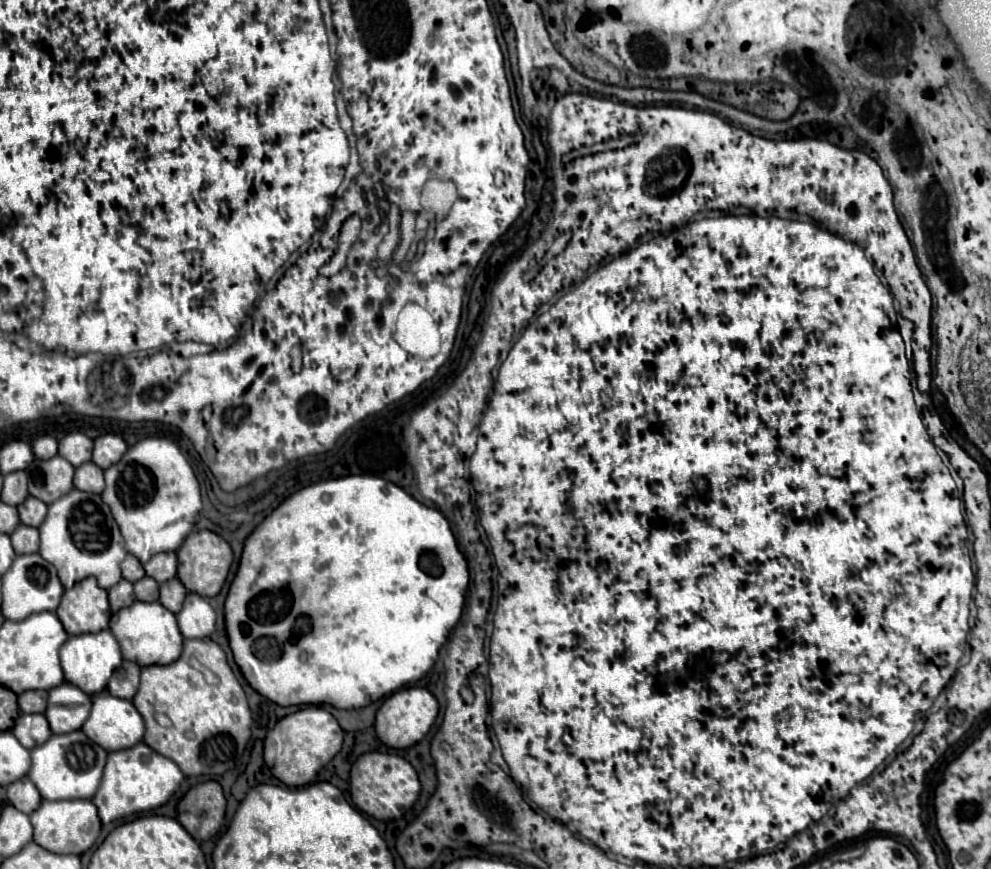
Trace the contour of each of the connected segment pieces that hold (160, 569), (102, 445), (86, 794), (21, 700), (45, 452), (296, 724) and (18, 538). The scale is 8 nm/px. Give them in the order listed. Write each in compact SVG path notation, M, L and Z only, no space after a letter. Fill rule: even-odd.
M158 553L152 555L152 559L144 565L146 575L156 579L158 583L164 583L172 577L176 577L176 553Z
M102 435L94 441L94 453L92 453L92 461L102 467L102 469L108 469L110 465L118 463L118 459L126 453L126 443L122 437L118 435Z
M72 731L66 735L52 735L46 743L30 751L32 767L28 771L30 781L40 791L42 799L92 799L98 783L102 779L102 769L106 765L108 753L90 741L82 731Z
M24 691L18 695L18 707L22 713L44 713L48 691Z
M44 435L44 437L38 437L34 443L34 455L36 459L52 459L56 455L56 449L58 449L58 443L54 437L50 435Z
M308 705L292 715L286 715L276 723L272 731L268 731L264 739L264 761L270 767L272 775L282 783L290 787L308 785L310 781L314 781L318 771L340 751L342 741L344 741L344 731L338 725L336 717L322 707Z
M18 525L16 531L10 535L12 539L12 547L18 555L24 555L24 553L36 553L38 551L38 543L40 543L40 537L38 537L38 529L34 527L28 527L28 525Z

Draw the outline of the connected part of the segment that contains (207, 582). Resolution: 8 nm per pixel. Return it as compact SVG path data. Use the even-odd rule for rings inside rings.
M204 529L204 531L190 533L184 539L182 547L178 549L178 579L182 581L182 585L188 591L198 593L202 597L214 597L220 593L220 589L226 581L226 575L230 571L230 565L232 565L232 549L214 531Z

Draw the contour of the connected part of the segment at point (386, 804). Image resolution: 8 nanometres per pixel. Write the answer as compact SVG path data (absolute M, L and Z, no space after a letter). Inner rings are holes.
M366 753L362 755L350 771L350 797L354 805L366 813L368 817L374 817L378 821L388 819L400 819L418 799L420 795L420 781L414 767L400 755L390 753Z

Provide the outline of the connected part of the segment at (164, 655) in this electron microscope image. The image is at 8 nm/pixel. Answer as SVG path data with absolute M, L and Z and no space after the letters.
M134 601L130 607L116 611L110 619L110 631L114 633L114 637L122 649L122 657L132 663L138 663L140 667L168 665L168 663L176 661L182 653L184 637L178 629L176 617L172 611L168 611L160 603Z

